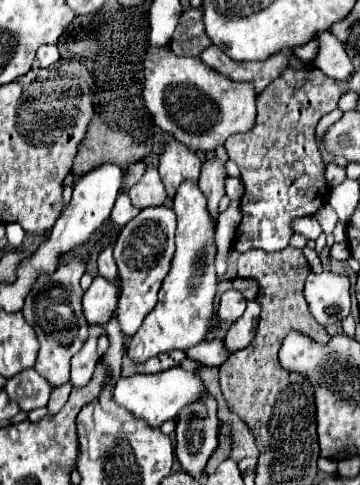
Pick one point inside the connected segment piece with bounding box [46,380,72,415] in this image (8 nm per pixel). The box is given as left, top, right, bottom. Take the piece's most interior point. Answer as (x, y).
(59, 396)

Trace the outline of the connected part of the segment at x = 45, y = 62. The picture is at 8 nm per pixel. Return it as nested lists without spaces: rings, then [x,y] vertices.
[[[43,45],[43,47],[39,47],[39,51],[37,51],[37,61],[39,61],[41,67],[53,65],[59,57],[61,57],[61,55],[59,55],[59,51],[57,51],[57,45]]]

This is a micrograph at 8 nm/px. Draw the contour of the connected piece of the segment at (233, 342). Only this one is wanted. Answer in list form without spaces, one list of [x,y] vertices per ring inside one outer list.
[[[249,301],[243,317],[237,319],[229,327],[229,331],[225,335],[225,349],[229,355],[245,349],[253,341],[255,331],[257,331],[257,323],[259,323],[259,309],[261,309],[259,301]]]

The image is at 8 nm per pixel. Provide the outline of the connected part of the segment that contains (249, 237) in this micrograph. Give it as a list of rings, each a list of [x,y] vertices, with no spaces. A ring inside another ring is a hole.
[[[289,67],[259,93],[255,127],[225,141],[227,155],[239,165],[245,187],[241,199],[243,219],[229,251],[281,251],[289,245],[293,235],[293,219],[315,215],[325,205],[329,185],[325,181],[325,163],[315,141],[315,127],[323,115],[337,107],[341,95],[343,91],[337,81],[325,77],[317,67]]]

